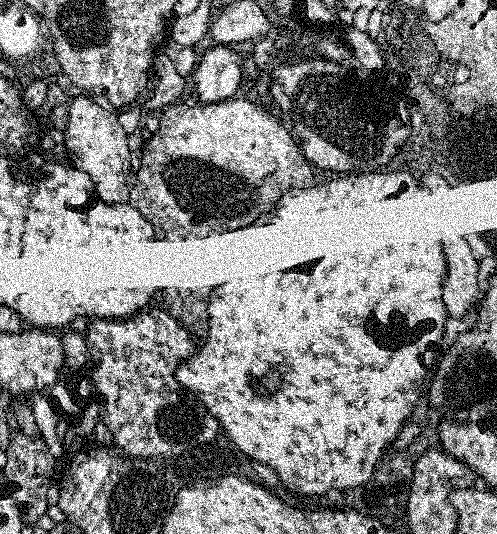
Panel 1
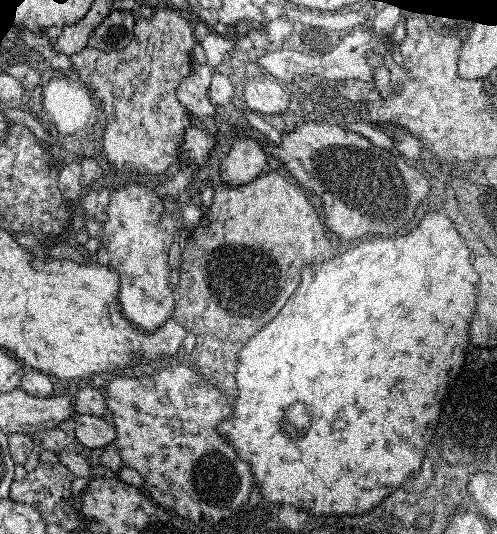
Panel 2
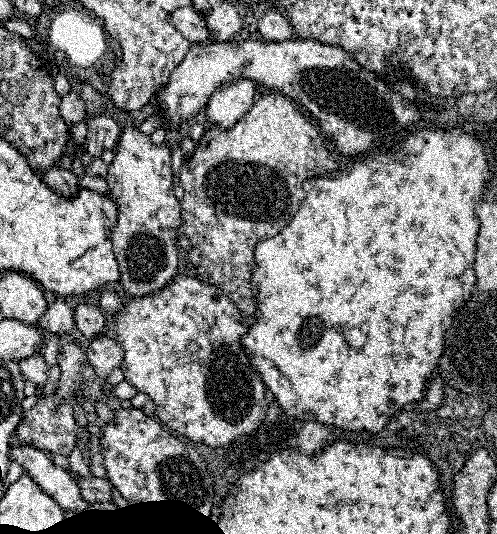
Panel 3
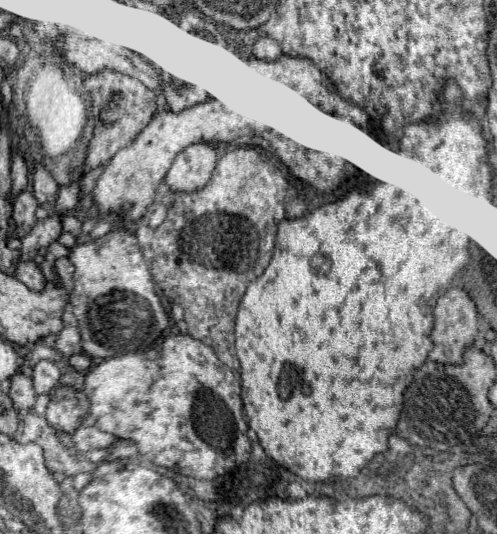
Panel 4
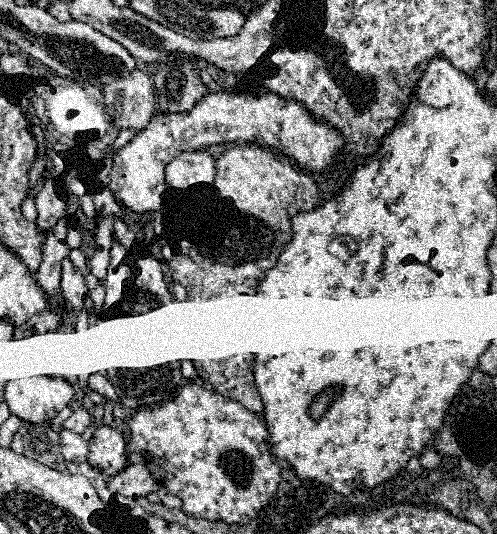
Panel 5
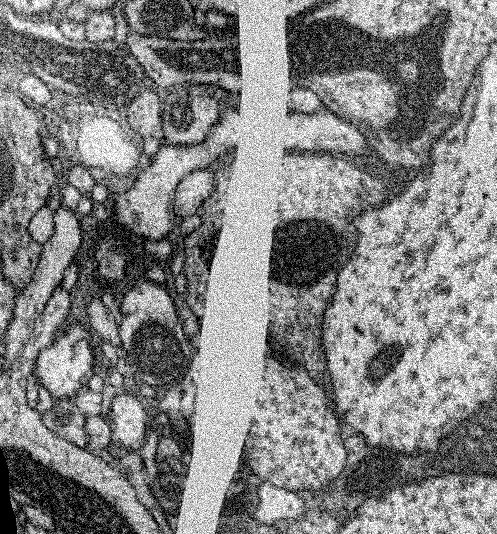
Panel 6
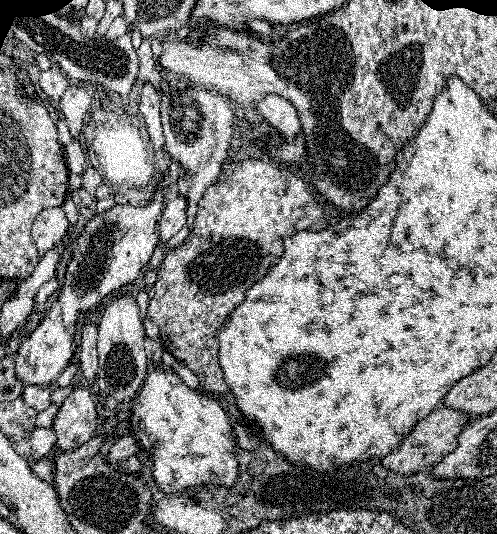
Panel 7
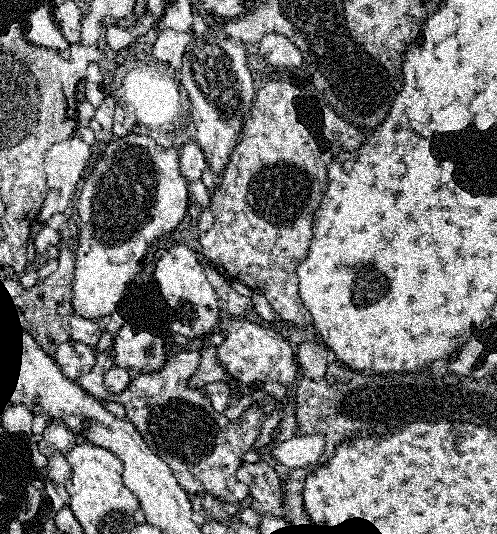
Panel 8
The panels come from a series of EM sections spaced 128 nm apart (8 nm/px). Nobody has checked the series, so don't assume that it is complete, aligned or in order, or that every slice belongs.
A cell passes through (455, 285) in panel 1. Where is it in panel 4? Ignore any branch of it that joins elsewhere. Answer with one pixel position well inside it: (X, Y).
(456, 321)

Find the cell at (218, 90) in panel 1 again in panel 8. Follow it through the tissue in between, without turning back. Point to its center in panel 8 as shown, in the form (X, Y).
(193, 162)

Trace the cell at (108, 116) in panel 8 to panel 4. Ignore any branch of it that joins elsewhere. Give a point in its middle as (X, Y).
(46, 191)

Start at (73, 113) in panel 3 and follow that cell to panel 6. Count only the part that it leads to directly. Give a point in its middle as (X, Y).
(57, 254)

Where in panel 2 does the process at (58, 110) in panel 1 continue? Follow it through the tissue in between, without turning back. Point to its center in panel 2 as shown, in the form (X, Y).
(96, 204)

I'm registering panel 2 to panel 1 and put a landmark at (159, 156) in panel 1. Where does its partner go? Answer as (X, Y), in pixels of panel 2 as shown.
(206, 241)

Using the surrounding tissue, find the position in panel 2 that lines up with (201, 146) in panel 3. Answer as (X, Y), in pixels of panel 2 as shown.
(204, 227)

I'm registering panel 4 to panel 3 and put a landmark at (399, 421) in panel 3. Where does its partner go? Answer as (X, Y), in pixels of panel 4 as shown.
(368, 477)

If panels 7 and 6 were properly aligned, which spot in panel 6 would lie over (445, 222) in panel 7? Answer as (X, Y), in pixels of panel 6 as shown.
(495, 168)

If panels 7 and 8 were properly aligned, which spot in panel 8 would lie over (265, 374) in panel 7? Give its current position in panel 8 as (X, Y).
(336, 304)

